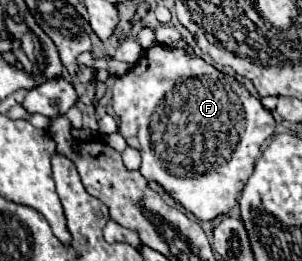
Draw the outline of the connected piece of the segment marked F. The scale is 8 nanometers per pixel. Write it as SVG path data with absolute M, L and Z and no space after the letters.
M152 44L146 48L146 54L144 58L140 58L126 74L122 76L116 76L114 78L114 86L112 86L112 108L116 112L116 116L120 118L120 134L126 138L128 146L134 146L136 150L140 150L142 154L142 166L140 166L140 174L146 178L146 180L154 180L158 182L176 202L180 202L188 212L192 212L198 220L214 220L222 214L226 214L236 202L238 202L238 196L242 192L242 188L246 186L250 174L254 172L254 162L256 162L256 156L262 152L262 144L274 134L274 126L276 126L276 120L272 116L270 110L266 110L258 98L254 98L246 86L242 82L238 82L236 78L216 70L212 64L208 64L204 58L196 56L196 54L188 54L186 50L182 48L172 48L172 46L164 46L164 44Z

